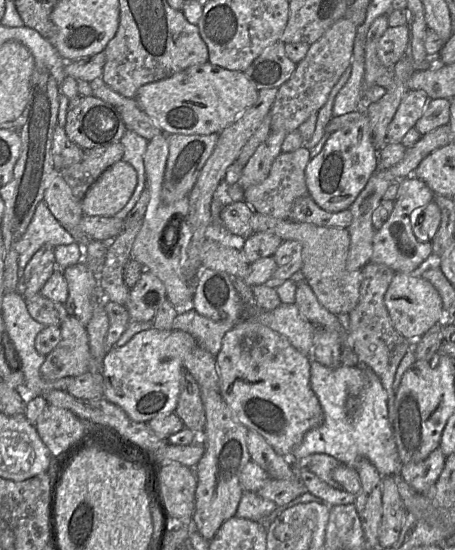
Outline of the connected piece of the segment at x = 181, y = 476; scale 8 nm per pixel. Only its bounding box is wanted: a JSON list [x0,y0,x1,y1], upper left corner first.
[159,462,197,524]

